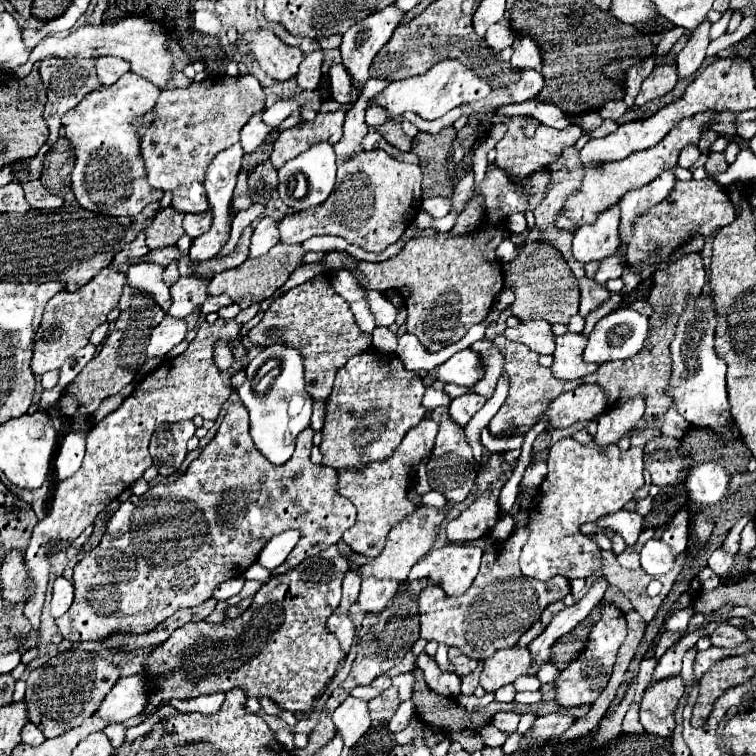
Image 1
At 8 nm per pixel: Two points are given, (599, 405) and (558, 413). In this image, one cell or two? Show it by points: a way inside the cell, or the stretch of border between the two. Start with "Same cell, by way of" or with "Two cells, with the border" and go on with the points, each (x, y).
Same cell, by way of (578, 407)

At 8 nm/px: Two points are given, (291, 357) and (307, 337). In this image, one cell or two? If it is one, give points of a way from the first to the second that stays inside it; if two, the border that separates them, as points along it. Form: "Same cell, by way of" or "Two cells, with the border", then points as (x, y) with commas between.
Two cells, with the border (262, 348), (274, 343), (298, 345), (304, 356), (306, 391), (308, 391), (313, 399)

